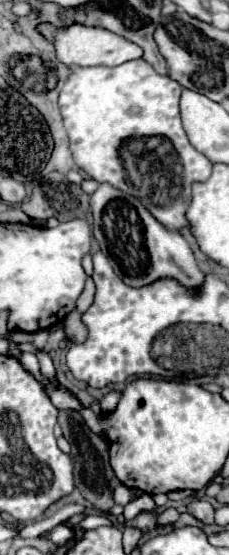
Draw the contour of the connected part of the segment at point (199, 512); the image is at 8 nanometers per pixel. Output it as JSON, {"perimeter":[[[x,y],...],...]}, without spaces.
{"perimeter":[[[193,499],[189,505],[187,505],[187,511],[191,515],[195,515],[197,519],[205,521],[205,523],[213,523],[213,507],[209,501],[205,499]]]}

